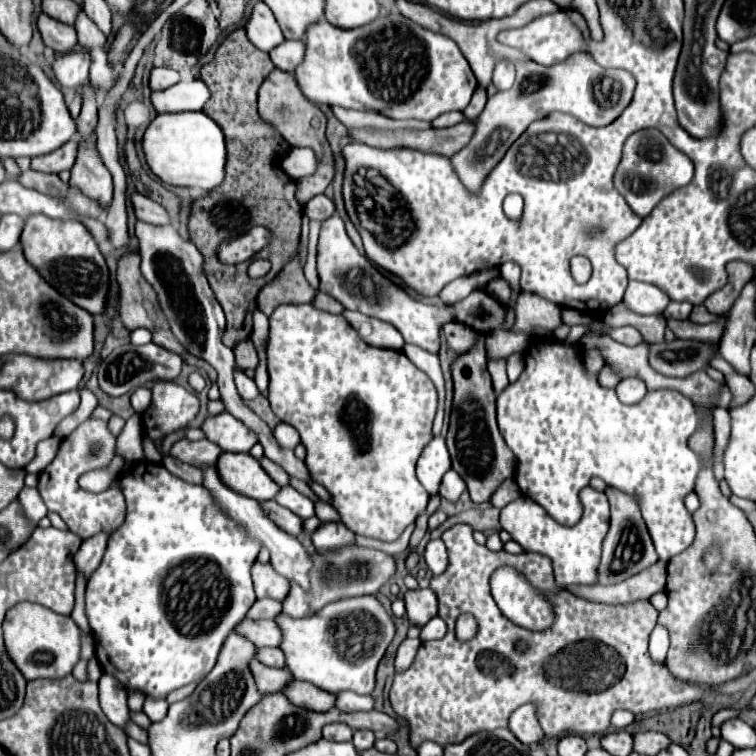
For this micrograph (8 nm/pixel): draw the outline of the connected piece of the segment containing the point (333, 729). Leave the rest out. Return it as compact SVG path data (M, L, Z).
M330 723L322 729L322 737L328 741L352 741L352 729L342 723Z

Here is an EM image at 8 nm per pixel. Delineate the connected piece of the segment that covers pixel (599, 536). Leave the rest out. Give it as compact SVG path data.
M586 487L582 493L584 515L574 527L566 527L556 523L536 501L528 497L518 497L510 505L500 511L500 525L504 531L512 535L516 543L522 545L524 551L536 551L552 559L556 589L564 591L572 585L598 585L598 565L602 555L602 541L608 531L608 499L604 493Z

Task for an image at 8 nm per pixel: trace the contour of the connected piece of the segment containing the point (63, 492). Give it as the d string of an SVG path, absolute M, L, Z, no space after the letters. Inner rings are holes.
M88 417L66 439L62 439L54 461L40 473L38 491L40 491L48 511L58 513L64 519L64 523L68 525L68 529L72 533L80 533L82 539L92 537L94 533L100 533L102 529L114 531L124 521L126 503L124 503L122 489L118 487L118 477L114 477L110 487L106 491L102 491L102 493L93 494L82 491L78 487L78 477L82 473L92 471L92 469L108 467L112 457L114 457L114 453L116 453L116 437L110 433L108 421L98 419L98 417ZM94 443L102 445L102 453L98 453L98 455L90 453L90 445L94 445Z

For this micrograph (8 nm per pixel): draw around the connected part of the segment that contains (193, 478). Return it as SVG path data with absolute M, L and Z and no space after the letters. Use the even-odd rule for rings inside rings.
M166 455L166 457L162 459L162 465L164 465L170 473L174 473L176 477L180 477L180 479L184 479L184 481L188 481L188 483L202 483L202 473L198 473L198 467L194 467L194 465L188 465L188 463L184 463L184 461L176 461L176 459L170 457L170 455Z

